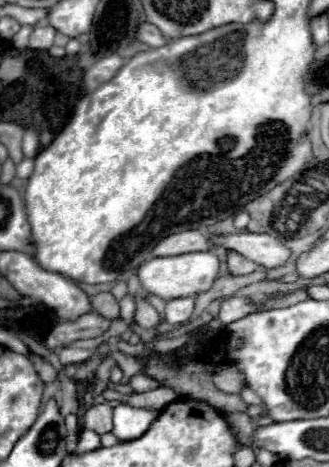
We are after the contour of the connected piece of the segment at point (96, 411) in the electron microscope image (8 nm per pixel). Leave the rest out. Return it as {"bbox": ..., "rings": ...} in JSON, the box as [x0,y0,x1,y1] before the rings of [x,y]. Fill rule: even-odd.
{"bbox":[84,403,112,435],"rings":[[[108,403],[94,405],[84,413],[84,427],[96,431],[98,435],[112,431],[112,407]]]}

